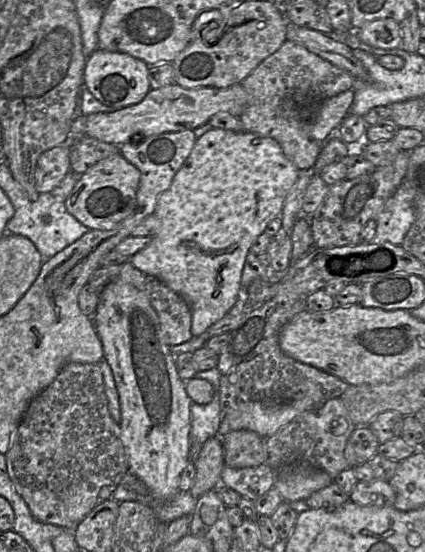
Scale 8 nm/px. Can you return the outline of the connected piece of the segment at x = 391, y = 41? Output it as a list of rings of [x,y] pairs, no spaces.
[[[391,18],[377,19],[366,22],[360,29],[355,29],[360,40],[372,47],[394,49],[401,47],[402,33],[398,22]]]

